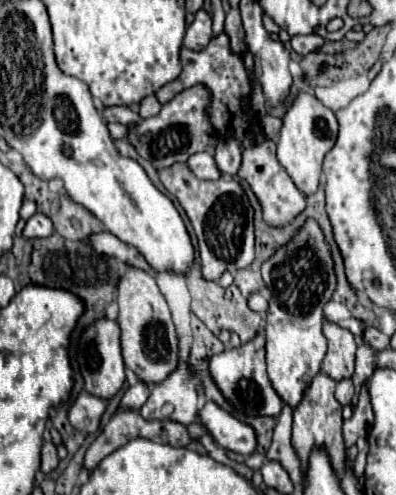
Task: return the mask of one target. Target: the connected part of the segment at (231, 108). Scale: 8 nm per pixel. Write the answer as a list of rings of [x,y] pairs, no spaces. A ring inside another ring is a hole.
[[[222,32],[218,36],[212,36],[210,44],[198,52],[182,48],[180,50],[180,64],[182,64],[182,74],[176,80],[164,84],[156,92],[156,98],[161,104],[165,104],[186,88],[192,88],[196,84],[206,86],[212,92],[212,102],[208,106],[208,112],[212,116],[216,114],[216,124],[212,124],[212,128],[222,138],[236,138],[238,140],[238,144],[242,148],[242,166],[238,170],[238,176],[248,182],[250,190],[258,198],[258,202],[262,206],[264,222],[274,226],[274,228],[282,228],[288,222],[292,222],[298,214],[302,214],[306,210],[306,198],[294,186],[294,182],[290,180],[286,170],[280,166],[280,162],[276,158],[276,142],[268,140],[264,134],[260,134],[262,132],[260,122],[250,108],[252,76],[248,74],[242,56],[238,56],[230,50],[228,34]]]

